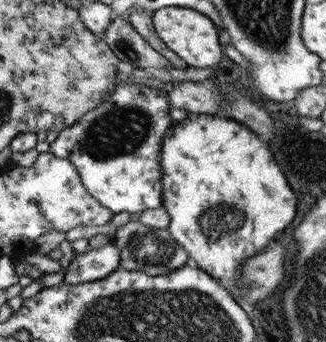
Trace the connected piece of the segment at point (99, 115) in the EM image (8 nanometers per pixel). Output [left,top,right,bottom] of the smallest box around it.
[48,79,175,214]

